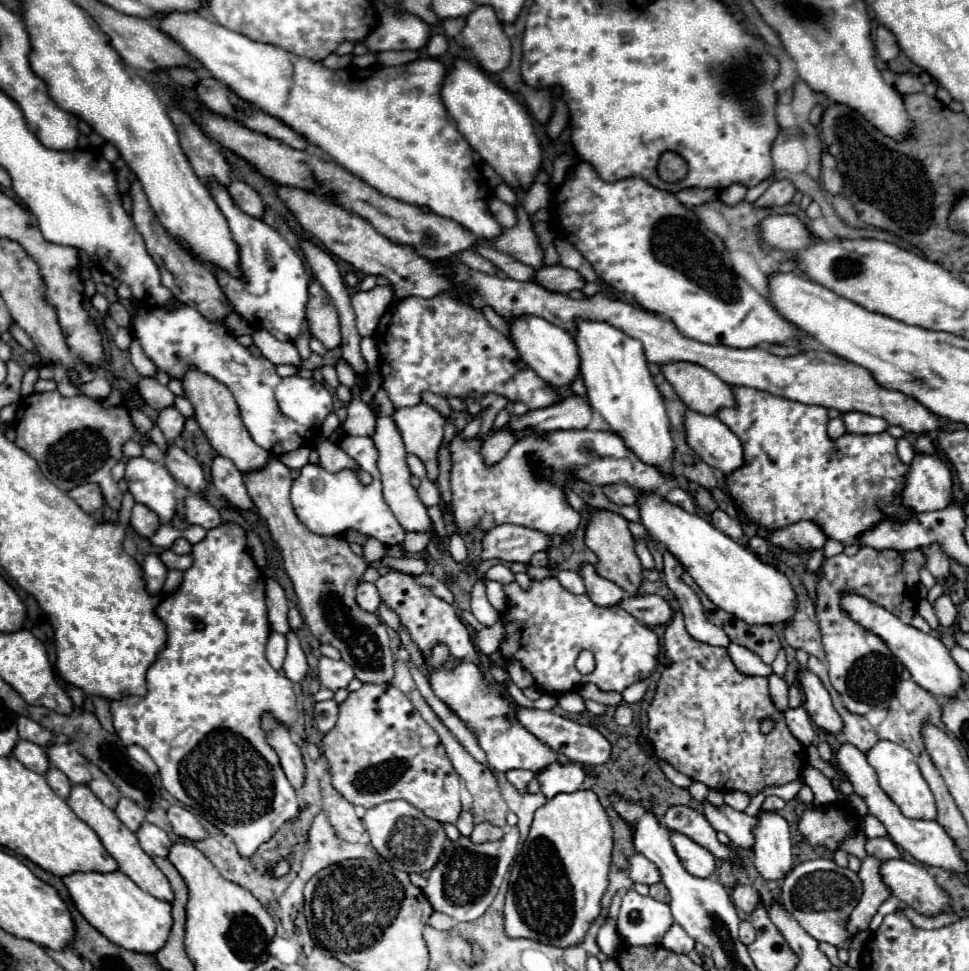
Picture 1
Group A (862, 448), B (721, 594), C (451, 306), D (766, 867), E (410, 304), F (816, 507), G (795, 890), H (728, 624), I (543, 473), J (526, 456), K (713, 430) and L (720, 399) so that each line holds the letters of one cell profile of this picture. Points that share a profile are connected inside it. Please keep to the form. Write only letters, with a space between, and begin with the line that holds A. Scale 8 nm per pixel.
A F
B
C E
D
G
H
I J
K
L

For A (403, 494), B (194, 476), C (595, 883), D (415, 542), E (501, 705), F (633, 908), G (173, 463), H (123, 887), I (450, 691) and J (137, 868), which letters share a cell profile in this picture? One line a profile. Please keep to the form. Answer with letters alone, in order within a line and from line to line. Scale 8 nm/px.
A
B G
C
D
E I
F
H
J

